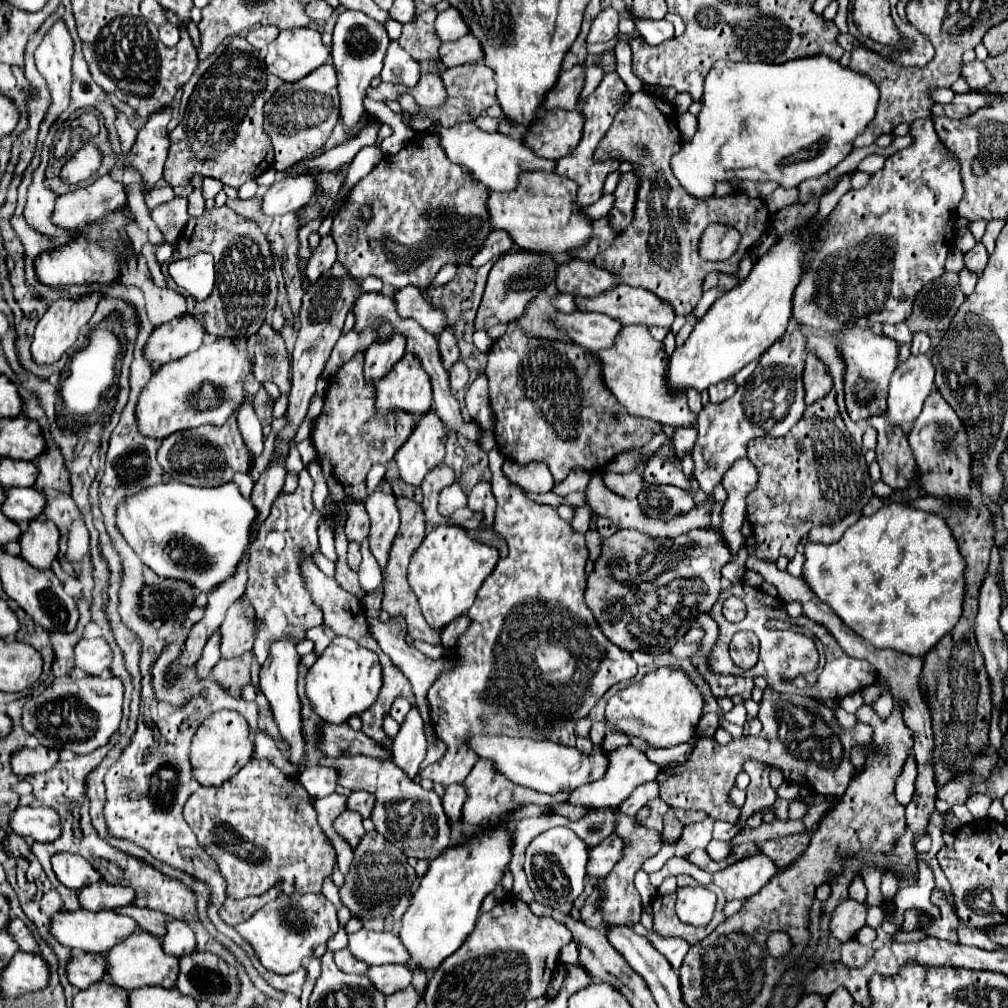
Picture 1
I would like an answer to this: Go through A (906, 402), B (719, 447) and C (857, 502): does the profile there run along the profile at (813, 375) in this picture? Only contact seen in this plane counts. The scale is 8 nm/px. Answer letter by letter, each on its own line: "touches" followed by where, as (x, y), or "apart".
A: apart
B: touches (802, 380)
C: touches (820, 398)

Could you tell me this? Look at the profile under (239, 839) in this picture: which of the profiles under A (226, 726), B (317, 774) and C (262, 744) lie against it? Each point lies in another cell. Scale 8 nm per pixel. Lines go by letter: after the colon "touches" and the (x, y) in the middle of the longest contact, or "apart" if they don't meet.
A: touches (229, 777)
B: touches (305, 789)
C: touches (275, 766)

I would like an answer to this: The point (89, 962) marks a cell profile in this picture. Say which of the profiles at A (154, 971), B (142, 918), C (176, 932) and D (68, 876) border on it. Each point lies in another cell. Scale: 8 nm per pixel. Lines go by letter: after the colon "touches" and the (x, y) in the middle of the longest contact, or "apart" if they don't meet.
A: touches (106, 964)
B: apart
C: apart
D: apart

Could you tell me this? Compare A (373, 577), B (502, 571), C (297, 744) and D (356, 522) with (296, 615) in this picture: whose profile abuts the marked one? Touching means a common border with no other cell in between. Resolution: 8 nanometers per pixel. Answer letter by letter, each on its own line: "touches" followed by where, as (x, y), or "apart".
A: apart
B: apart
C: touches (272, 642)
D: apart

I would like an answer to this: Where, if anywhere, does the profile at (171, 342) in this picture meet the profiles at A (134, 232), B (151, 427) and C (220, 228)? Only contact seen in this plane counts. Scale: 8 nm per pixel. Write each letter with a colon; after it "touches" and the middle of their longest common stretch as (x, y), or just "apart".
A: apart
B: touches (178, 358)
C: touches (198, 321)

